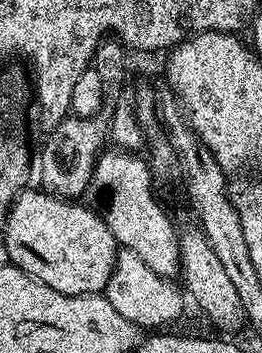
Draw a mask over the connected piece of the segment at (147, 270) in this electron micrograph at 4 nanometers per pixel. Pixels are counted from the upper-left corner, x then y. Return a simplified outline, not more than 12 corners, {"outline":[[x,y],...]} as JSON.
{"outline":[[133,249],[103,295],[138,327],[169,327],[186,301]]}

